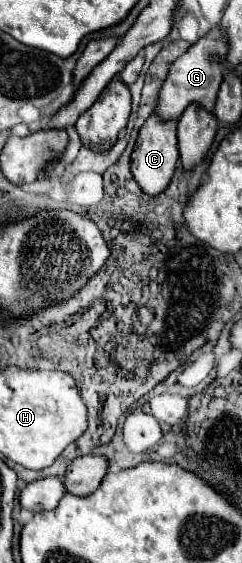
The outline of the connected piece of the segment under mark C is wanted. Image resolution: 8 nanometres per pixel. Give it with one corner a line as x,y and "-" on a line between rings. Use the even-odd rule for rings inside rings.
159,115
149,117
137,137
137,145
131,153
131,173
137,179
139,187
145,193
157,195
157,191
165,189
169,185
169,179
173,177
175,165
179,159
179,151
177,151
177,121
175,119
159,119

